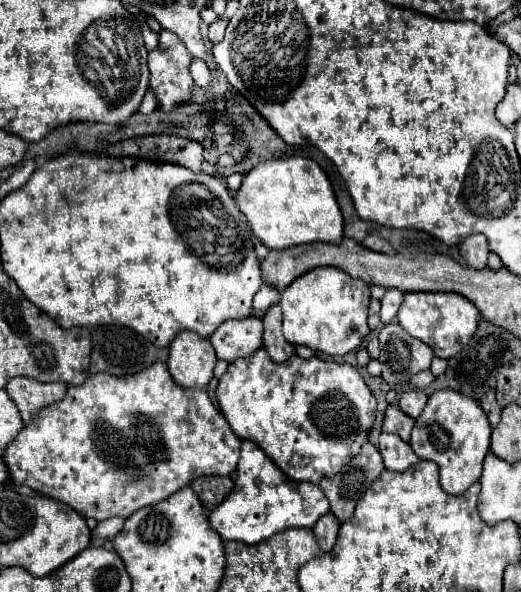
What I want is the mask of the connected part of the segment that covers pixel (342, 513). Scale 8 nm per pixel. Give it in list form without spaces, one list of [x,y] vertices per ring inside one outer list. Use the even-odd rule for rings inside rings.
[[[368,441],[366,445],[362,445],[360,455],[352,457],[350,463],[346,465],[346,469],[342,473],[338,473],[338,477],[334,477],[334,479],[322,477],[322,481],[318,485],[324,491],[324,495],[328,497],[332,513],[338,519],[346,521],[352,517],[356,501],[364,495],[364,491],[370,487],[370,483],[382,471],[384,471],[382,455]]]

